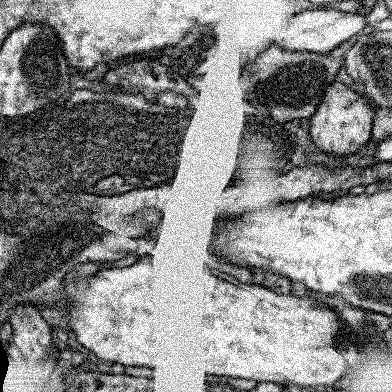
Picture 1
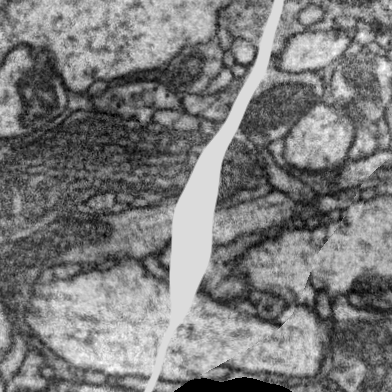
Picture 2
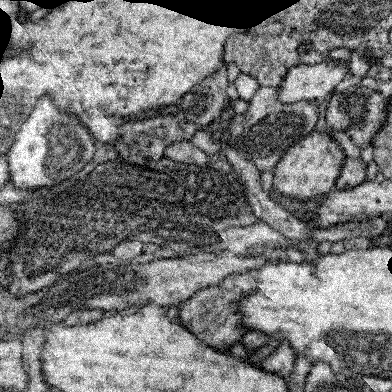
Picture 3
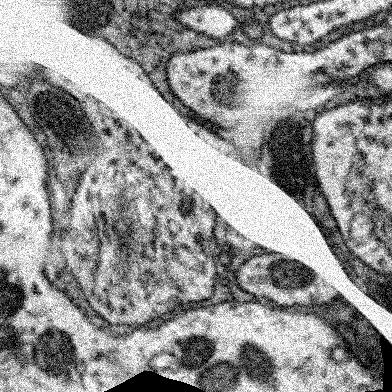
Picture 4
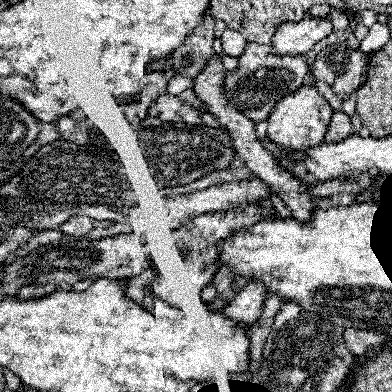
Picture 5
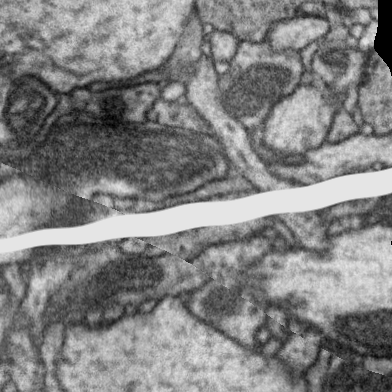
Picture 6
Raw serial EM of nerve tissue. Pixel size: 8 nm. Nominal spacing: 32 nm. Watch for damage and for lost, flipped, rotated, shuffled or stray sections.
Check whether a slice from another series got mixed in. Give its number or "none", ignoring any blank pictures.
4

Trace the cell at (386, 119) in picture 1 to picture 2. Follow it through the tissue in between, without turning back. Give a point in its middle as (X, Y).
(365, 145)

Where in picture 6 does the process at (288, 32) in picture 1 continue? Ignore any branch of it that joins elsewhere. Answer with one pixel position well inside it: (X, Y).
(293, 34)

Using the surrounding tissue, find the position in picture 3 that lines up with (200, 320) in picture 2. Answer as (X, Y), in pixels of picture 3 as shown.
(197, 363)

